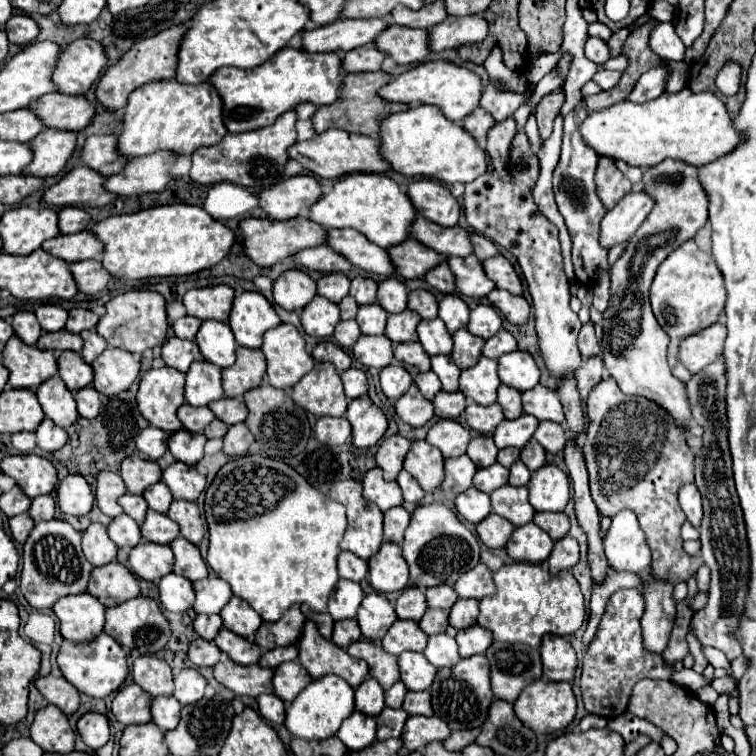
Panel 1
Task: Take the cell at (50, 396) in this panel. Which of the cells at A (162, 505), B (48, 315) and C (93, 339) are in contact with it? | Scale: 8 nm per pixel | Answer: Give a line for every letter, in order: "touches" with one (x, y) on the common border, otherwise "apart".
A: apart
B: apart
C: apart

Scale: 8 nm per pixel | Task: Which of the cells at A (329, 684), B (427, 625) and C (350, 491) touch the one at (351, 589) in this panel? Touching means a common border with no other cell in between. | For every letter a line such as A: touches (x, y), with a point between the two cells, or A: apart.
A: apart
B: apart
C: apart

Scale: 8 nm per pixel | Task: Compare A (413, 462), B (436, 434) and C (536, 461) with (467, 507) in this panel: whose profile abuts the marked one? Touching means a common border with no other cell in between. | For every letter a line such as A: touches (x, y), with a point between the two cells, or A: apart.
A: apart
B: apart
C: apart

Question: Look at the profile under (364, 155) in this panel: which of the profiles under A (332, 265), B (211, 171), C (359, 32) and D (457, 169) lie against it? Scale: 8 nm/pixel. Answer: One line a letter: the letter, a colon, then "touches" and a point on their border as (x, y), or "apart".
A: apart
B: touches (288, 148)
C: apart
D: touches (381, 156)

